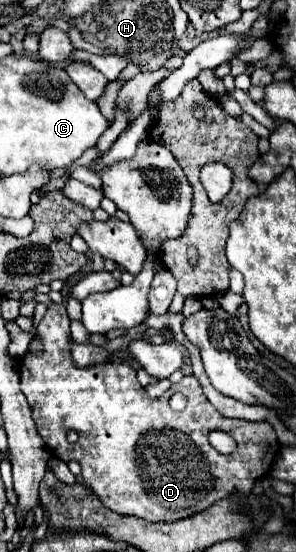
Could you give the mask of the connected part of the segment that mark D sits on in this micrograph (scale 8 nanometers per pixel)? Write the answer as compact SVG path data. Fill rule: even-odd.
M62 303L46 305L46 315L36 325L36 337L42 343L42 353L36 355L28 351L26 355L22 355L18 359L18 373L22 393L28 399L38 433L60 461L80 463L84 485L90 487L110 511L118 515L134 515L152 523L170 523L192 517L212 507L220 499L230 497L232 493L250 495L254 481L270 471L280 449L272 425L266 421L252 423L244 419L222 417L204 397L202 387L194 375L184 377L162 397L152 399L138 383L136 369L124 361L113 360L92 367L78 367L70 355L70 317ZM176 391L180 391L188 399L182 411L172 411L168 405L170 395ZM70 429L80 435L74 445L66 441L66 431ZM210 431L230 433L236 441L236 451L230 455L220 455L208 441Z

